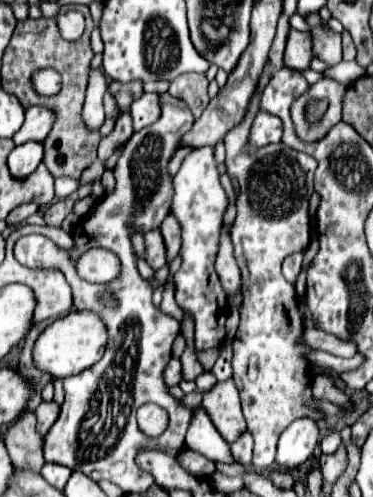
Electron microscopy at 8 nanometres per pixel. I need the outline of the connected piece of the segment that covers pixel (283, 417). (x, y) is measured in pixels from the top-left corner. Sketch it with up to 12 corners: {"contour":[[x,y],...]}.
{"contour":[[224,136],[238,180],[232,242],[244,302],[232,342],[252,466],[312,408],[296,292],[310,244],[312,156]]}

